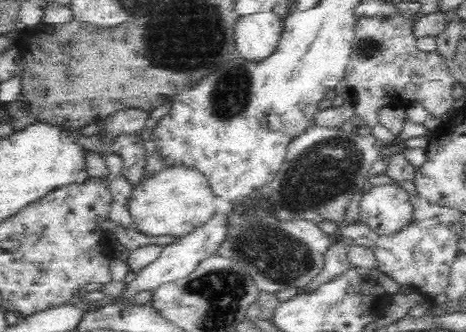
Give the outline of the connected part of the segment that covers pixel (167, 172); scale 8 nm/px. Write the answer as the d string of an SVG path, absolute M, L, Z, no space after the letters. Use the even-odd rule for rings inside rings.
M166 167L139 183L128 199L132 222L139 232L149 236L169 234L185 236L201 228L216 214L214 199L207 178L199 170L190 167Z

